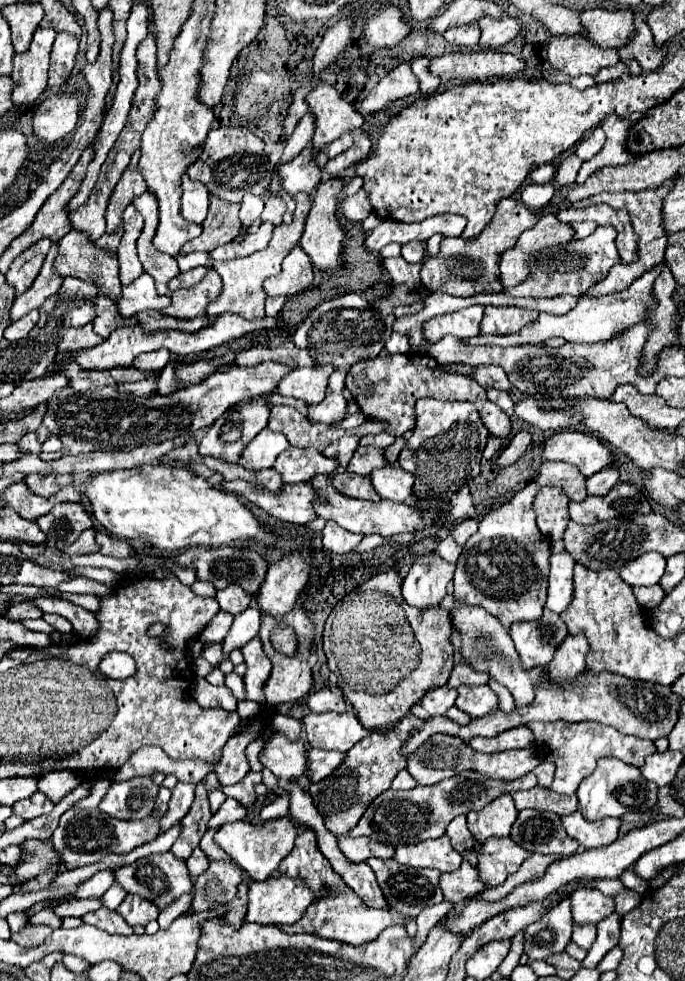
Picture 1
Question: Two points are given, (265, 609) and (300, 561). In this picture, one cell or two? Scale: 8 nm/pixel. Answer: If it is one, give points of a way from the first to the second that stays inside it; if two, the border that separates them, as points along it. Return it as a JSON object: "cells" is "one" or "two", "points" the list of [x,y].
{"cells":"one","points":[[284,585]]}

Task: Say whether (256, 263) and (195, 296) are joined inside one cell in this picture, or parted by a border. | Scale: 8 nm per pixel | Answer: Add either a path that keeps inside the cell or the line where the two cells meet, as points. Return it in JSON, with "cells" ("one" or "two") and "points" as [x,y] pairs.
{"cells":"two","points":[[207,316],[206,309],[208,305],[218,299],[223,287],[223,279],[220,277],[220,274],[216,273],[216,270],[211,267]]}

